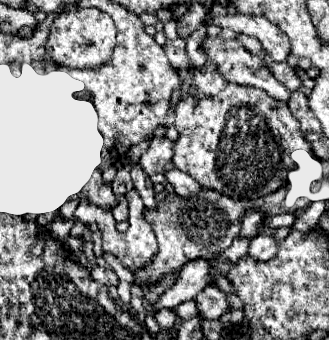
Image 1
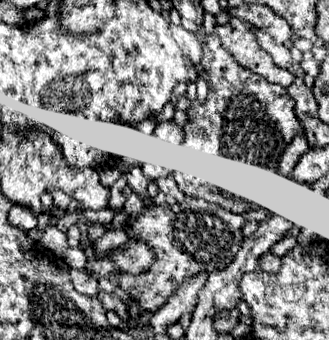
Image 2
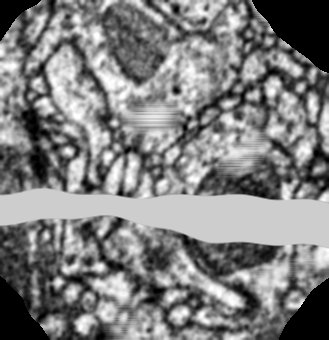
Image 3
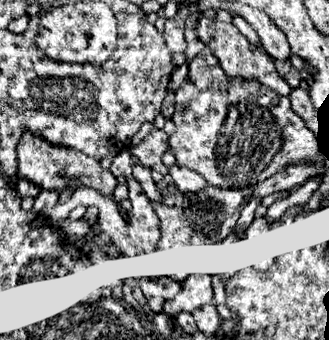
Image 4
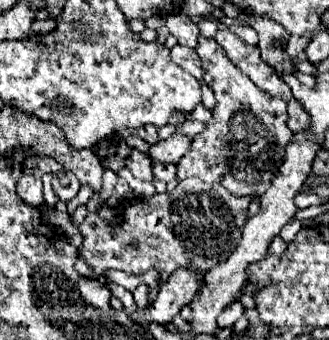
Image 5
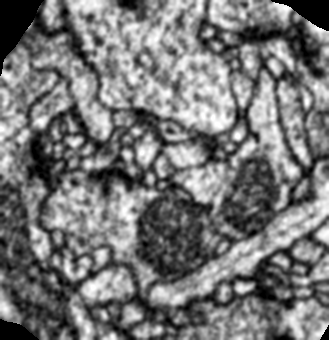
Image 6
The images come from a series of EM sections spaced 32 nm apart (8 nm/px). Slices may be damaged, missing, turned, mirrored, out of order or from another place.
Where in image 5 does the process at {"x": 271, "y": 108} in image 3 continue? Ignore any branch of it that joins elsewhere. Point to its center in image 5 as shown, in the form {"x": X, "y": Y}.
{"x": 243, "y": 57}

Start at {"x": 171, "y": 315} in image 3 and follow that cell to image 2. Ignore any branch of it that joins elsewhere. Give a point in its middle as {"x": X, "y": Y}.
{"x": 269, "y": 264}

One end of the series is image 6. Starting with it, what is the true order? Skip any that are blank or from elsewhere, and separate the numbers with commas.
6, 5, 2, 1, 4, 3

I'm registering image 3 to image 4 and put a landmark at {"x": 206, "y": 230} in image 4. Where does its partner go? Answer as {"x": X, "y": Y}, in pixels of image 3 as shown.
{"x": 149, "y": 266}

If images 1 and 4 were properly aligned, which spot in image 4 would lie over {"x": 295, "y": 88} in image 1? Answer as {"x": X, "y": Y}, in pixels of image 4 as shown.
{"x": 296, "y": 85}

